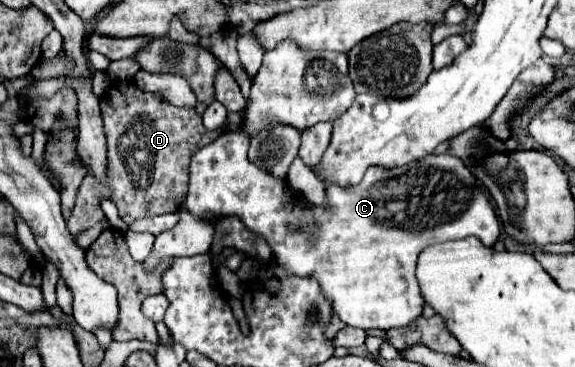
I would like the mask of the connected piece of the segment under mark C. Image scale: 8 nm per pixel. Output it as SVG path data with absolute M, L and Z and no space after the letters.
M225 131L213 143L193 153L185 208L191 214L200 214L200 207L209 207L215 215L235 215L243 219L251 233L257 233L267 241L279 267L285 267L285 271L299 277L315 277L321 293L329 299L333 313L351 327L387 331L403 327L421 315L425 301L415 279L415 263L425 247L469 235L479 237L487 247L499 239L501 229L489 195L485 195L485 189L481 189L473 179L463 161L453 155L429 155L421 161L409 163L407 167L395 169L369 167L361 183L353 187L325 183L327 207L311 207L305 195L299 199L299 193L287 183L287 179L277 179L275 175L269 175L269 171L261 171L261 167L251 163L247 149L249 137L243 131Z

